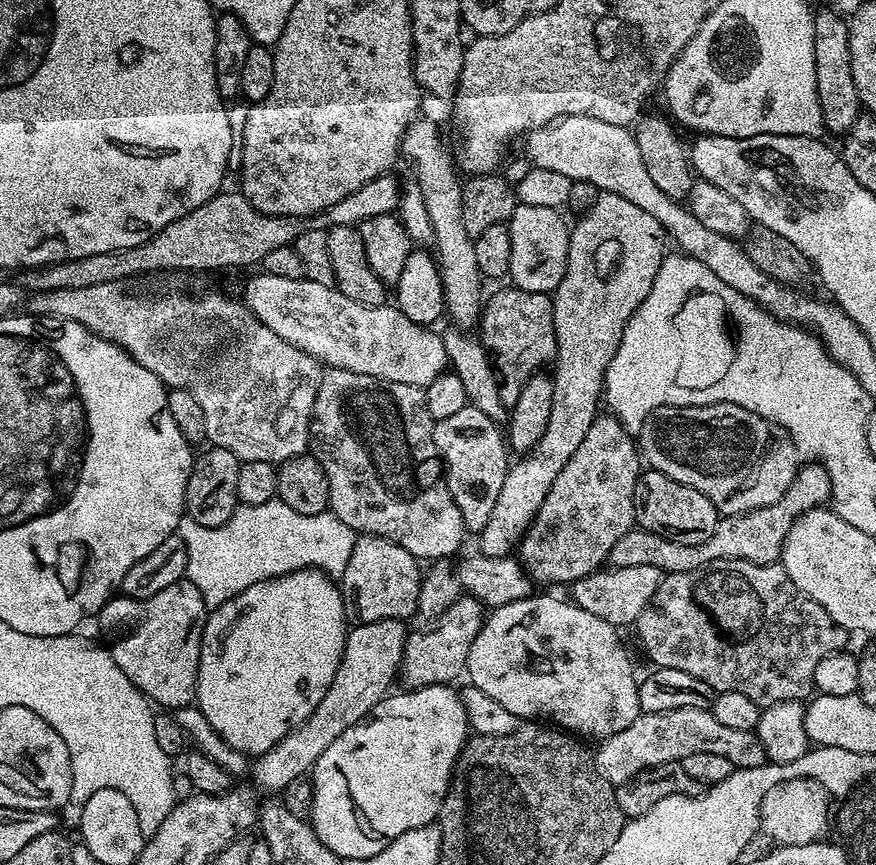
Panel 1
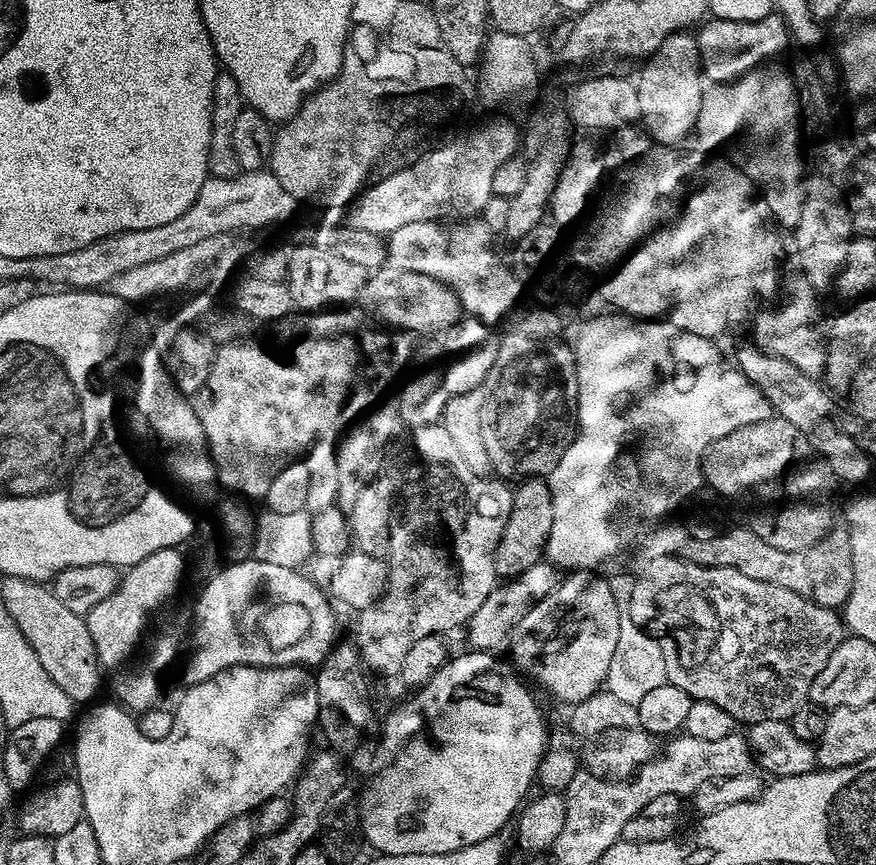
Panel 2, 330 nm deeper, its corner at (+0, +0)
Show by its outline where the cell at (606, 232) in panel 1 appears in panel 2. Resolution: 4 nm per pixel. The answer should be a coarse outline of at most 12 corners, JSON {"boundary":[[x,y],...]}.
{"boundary":[[670,34],[635,77],[653,141],[693,135],[706,87],[695,35]]}

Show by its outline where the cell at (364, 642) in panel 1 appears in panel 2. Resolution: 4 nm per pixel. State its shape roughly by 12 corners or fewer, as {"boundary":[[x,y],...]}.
{"boundary":[[443,423],[374,481],[388,585],[359,609],[365,669],[463,629],[496,589],[512,510]]}

